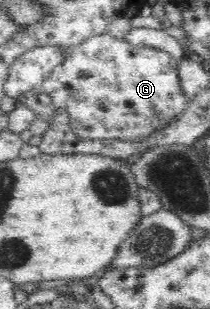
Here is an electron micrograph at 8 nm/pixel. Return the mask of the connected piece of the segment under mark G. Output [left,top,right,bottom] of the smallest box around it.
[17,31,190,142]

